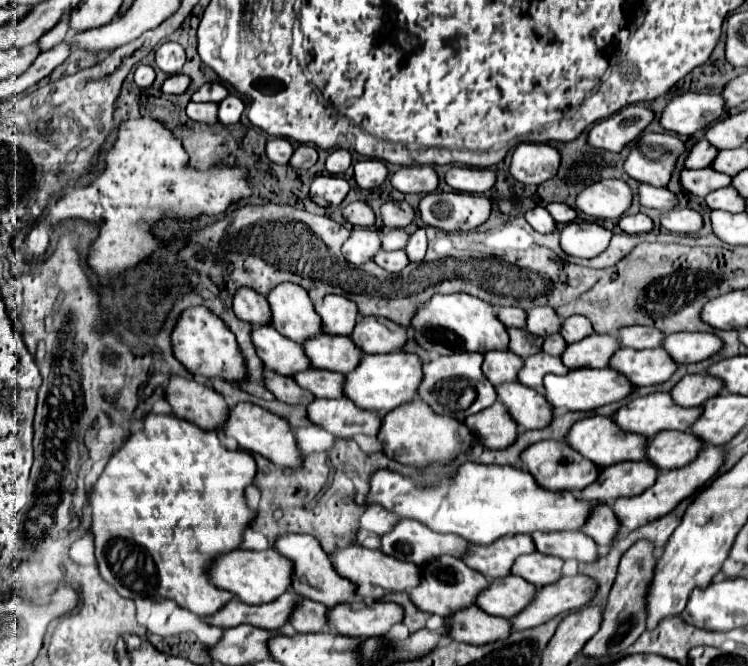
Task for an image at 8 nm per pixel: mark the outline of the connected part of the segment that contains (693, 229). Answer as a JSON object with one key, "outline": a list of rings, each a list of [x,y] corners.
{"outline":[[[673,208],[661,214],[661,226],[677,234],[697,234],[703,228],[703,216],[689,208]]]}

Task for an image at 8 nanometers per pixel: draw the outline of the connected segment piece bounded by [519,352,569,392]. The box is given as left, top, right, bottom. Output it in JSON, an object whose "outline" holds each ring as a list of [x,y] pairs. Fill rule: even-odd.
{"outline":[[[539,352],[535,356],[525,358],[525,366],[519,372],[519,382],[543,392],[545,374],[567,374],[567,372],[569,368],[557,356],[547,356],[545,352]]]}

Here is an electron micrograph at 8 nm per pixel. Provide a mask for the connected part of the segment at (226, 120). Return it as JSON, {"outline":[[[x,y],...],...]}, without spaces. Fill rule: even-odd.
{"outline":[[[227,96],[221,104],[219,104],[219,122],[221,124],[237,124],[241,114],[245,110],[245,104],[239,96]]]}

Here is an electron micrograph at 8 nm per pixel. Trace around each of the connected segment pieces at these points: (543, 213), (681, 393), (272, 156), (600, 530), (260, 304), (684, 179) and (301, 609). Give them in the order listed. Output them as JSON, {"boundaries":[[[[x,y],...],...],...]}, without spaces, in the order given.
{"boundaries":[[[[541,206],[529,210],[529,212],[525,214],[525,218],[527,218],[527,222],[529,222],[537,232],[541,232],[541,234],[549,234],[549,232],[553,232],[555,226],[557,226],[557,222],[553,220],[553,216],[547,212],[547,208],[541,208]]],[[[687,374],[673,388],[671,396],[679,406],[701,406],[703,400],[711,396],[719,396],[723,392],[723,380],[715,380],[715,376],[707,374]]],[[[269,138],[267,142],[267,156],[275,164],[289,164],[295,146],[287,138]]],[[[597,504],[589,520],[581,528],[581,532],[591,536],[599,546],[607,548],[617,538],[617,532],[619,532],[619,520],[613,508],[609,504]]],[[[239,288],[233,298],[233,312],[239,320],[249,322],[251,326],[271,324],[271,310],[265,296],[259,296],[251,288]]],[[[713,168],[703,170],[683,170],[681,172],[681,184],[689,194],[695,196],[707,196],[713,190],[725,188],[731,184],[731,176],[715,172]]],[[[301,600],[293,610],[289,624],[295,632],[323,632],[327,630],[327,608],[313,600]]]]}

